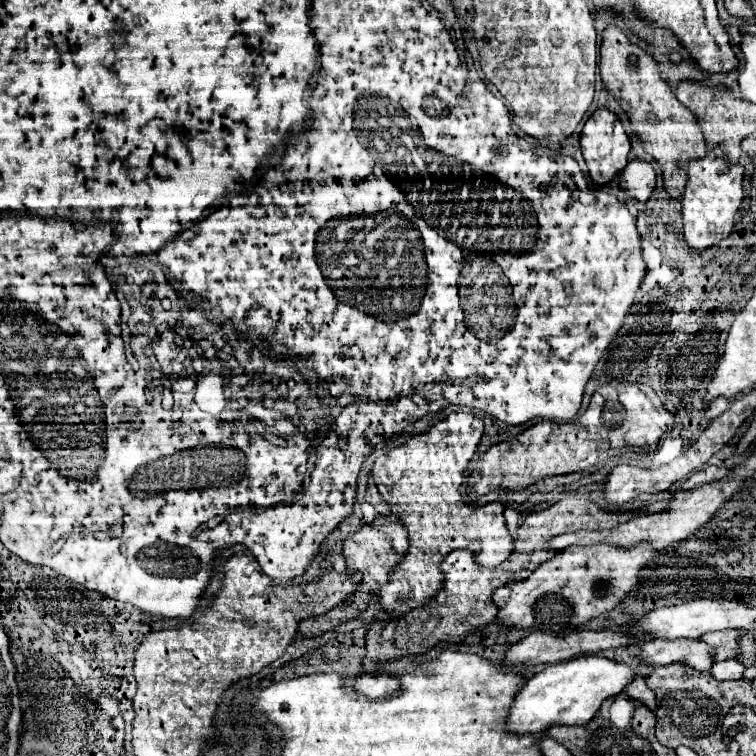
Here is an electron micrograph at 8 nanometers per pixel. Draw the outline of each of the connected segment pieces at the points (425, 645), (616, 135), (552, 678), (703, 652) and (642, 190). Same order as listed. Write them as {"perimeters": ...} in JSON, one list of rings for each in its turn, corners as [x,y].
{"perimeters":[[[[452,551],[446,561],[442,561],[444,571],[444,589],[438,593],[432,603],[412,609],[406,617],[398,621],[374,621],[366,635],[366,655],[362,659],[362,671],[356,675],[354,691],[368,699],[382,699],[400,689],[400,681],[394,673],[382,669],[384,663],[398,661],[406,655],[426,653],[432,643],[462,643],[470,633],[490,625],[496,617],[496,607],[492,605],[490,595],[512,581],[524,581],[542,561],[554,557],[554,551],[534,551],[534,553],[518,553],[514,551],[502,565],[496,569],[480,567],[474,563],[470,551]]],[[[598,109],[584,125],[582,133],[580,133],[580,147],[582,147],[582,155],[586,159],[586,165],[590,169],[590,177],[596,185],[606,185],[610,183],[626,165],[626,157],[630,151],[630,141],[628,135],[624,133],[624,127],[620,123],[620,119],[610,113],[608,109]]],[[[582,655],[548,665],[542,673],[530,677],[526,687],[516,695],[506,725],[512,733],[520,735],[538,733],[550,725],[586,725],[596,715],[602,701],[612,695],[620,695],[634,677],[636,673],[626,663],[598,655]]],[[[664,639],[664,641],[646,641],[642,645],[640,659],[648,665],[670,665],[682,661],[698,671],[708,671],[714,665],[714,647],[702,639]]],[[[634,159],[632,163],[626,165],[626,169],[618,177],[620,189],[628,191],[630,199],[636,201],[648,201],[652,197],[652,191],[656,187],[656,173],[652,163]]]]}

